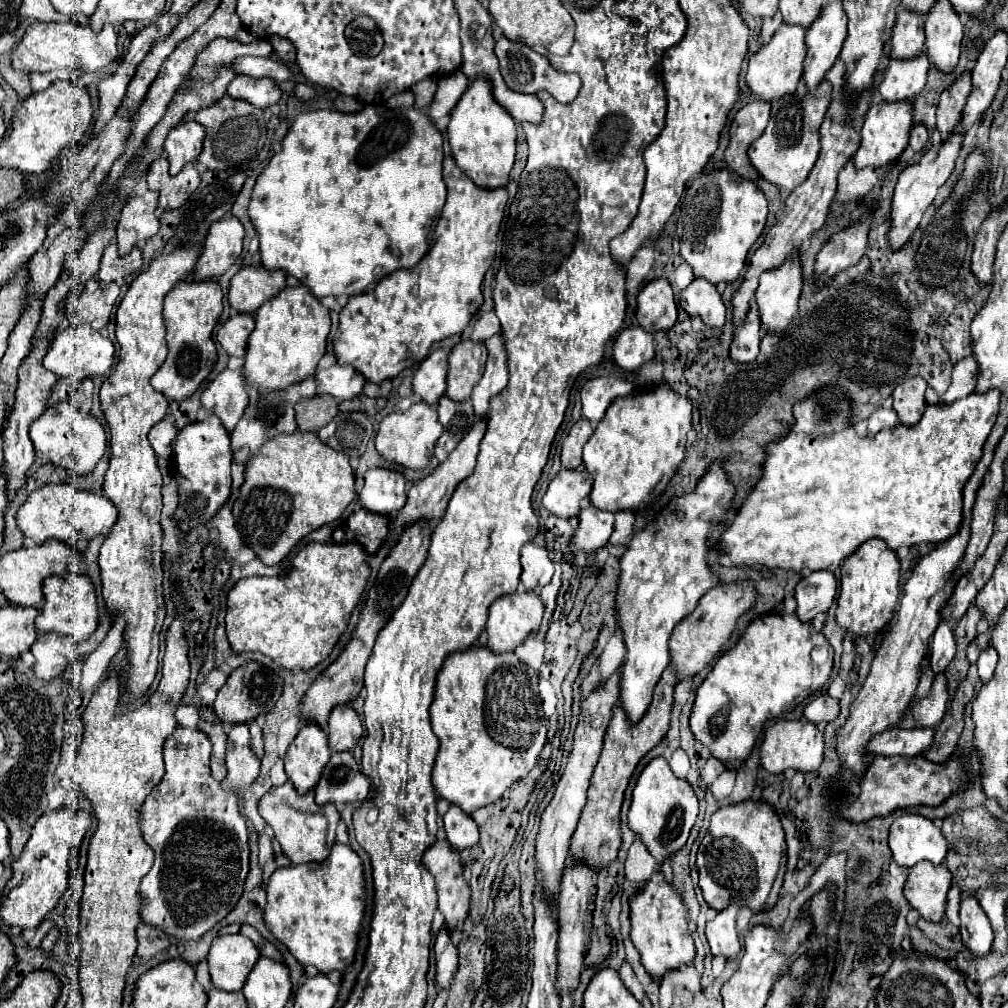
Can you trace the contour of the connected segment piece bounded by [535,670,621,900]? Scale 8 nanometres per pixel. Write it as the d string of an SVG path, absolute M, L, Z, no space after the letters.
M617 670L611 678L607 678L603 684L599 684L581 702L581 716L579 716L579 724L575 730L575 738L573 738L573 750L567 758L567 766L565 766L565 772L557 784L553 800L549 802L549 806L541 814L541 828L539 828L539 836L535 842L535 858L537 858L539 884L541 884L541 890L545 892L545 896L549 900L555 898L555 894L559 892L561 874L565 868L565 860L569 856L569 838L573 836L573 830L577 828L577 818L581 816L581 810L585 806L585 794L589 788L589 778L591 778L593 768L597 764L597 758L601 754L603 736L605 736L607 724L609 724L611 714L613 714L611 708L619 700L619 682L621 682L621 676Z

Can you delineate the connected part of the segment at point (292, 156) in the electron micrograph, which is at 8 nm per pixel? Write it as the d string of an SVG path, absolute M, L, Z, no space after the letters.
M365 106L361 112L337 112L337 110L315 110L299 114L293 126L289 128L289 134L283 138L283 150L275 154L269 162L269 166L261 172L261 176L255 182L253 198L249 204L249 216L251 222L257 228L259 234L259 250L261 250L261 264L269 270L285 270L287 274L293 274L297 280L305 282L311 292L317 298L323 296L355 296L367 290L367 286L379 282L383 276L389 276L395 270L401 268L413 268L429 250L429 232L437 218L441 216L441 210L445 206L447 188L443 182L443 132L435 126L435 122L417 106L389 110L385 106Z

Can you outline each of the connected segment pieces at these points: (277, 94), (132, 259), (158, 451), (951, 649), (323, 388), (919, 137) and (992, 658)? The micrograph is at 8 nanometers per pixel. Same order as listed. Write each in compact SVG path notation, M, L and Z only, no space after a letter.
M247 74L237 76L229 84L227 94L257 108L267 108L281 100L281 88L277 86L277 82L273 82L273 78L249 78Z
M109 244L103 252L103 258L101 258L101 270L99 270L99 280L103 284L111 284L111 282L123 282L129 274L133 272L139 272L143 266L143 260L141 260L141 250L139 248L133 248L131 254L127 256L119 256L117 254L117 244Z
M161 420L149 430L149 444L151 444L157 458L171 458L171 454L173 454L171 444L173 444L177 432L179 430L169 420Z
M941 622L931 642L931 668L935 674L943 672L949 666L955 656L955 650L957 646L953 642L953 630L947 626L947 622Z
M339 364L327 370L319 370L315 380L317 380L317 392L327 392L335 396L339 402L357 398L365 386L365 378L353 366L339 366Z
M917 124L917 126L913 126L913 130L911 130L911 138L909 138L909 146L911 146L915 152L919 152L919 150L923 150L923 148L927 146L927 142L929 142L927 126L925 126L925 124Z
M987 646L979 660L977 660L977 670L979 670L979 676L983 682L989 682L989 678L993 676L993 670L997 668L997 652L993 650L993 646Z

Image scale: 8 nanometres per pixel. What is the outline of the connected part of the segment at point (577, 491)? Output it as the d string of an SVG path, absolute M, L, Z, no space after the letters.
M561 468L543 496L543 506L559 518L579 516L581 512L579 504L583 498L589 496L591 484L593 478L587 470Z

